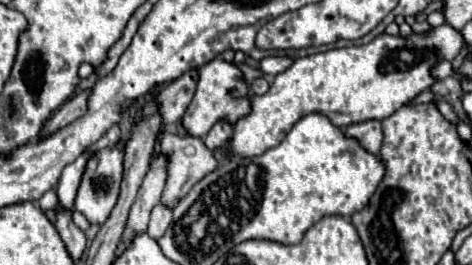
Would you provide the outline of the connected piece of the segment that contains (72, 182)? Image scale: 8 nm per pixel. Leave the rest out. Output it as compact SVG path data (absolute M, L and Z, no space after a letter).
M80 154L72 164L68 164L64 170L62 170L62 176L56 184L56 196L58 196L58 206L70 210L74 208L74 198L76 198L76 190L78 190L78 182L80 182L80 176L82 176L82 170L86 166L86 158L90 158L92 154Z

